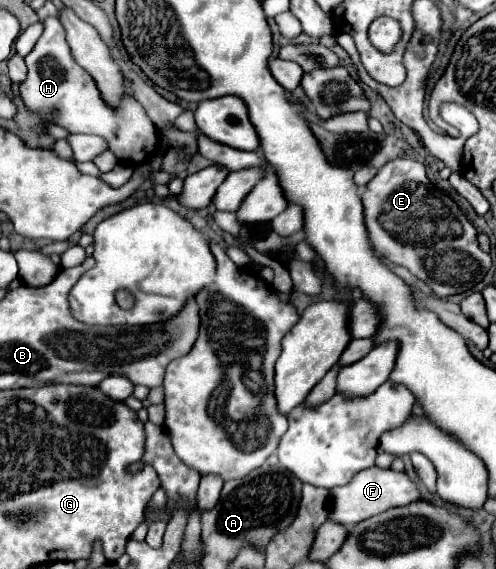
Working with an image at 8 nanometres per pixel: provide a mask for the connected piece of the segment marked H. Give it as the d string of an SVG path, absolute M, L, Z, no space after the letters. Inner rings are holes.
M48 16L44 22L44 32L38 38L32 52L24 58L28 66L28 76L20 84L20 96L24 104L44 116L56 116L56 124L62 128L84 128L84 130L68 130L70 134L86 132L106 138L114 156L126 164L144 162L158 146L158 130L144 112L144 106L132 96L124 96L120 110L112 110L102 100L92 76L80 68L66 44L64 26L58 16Z

